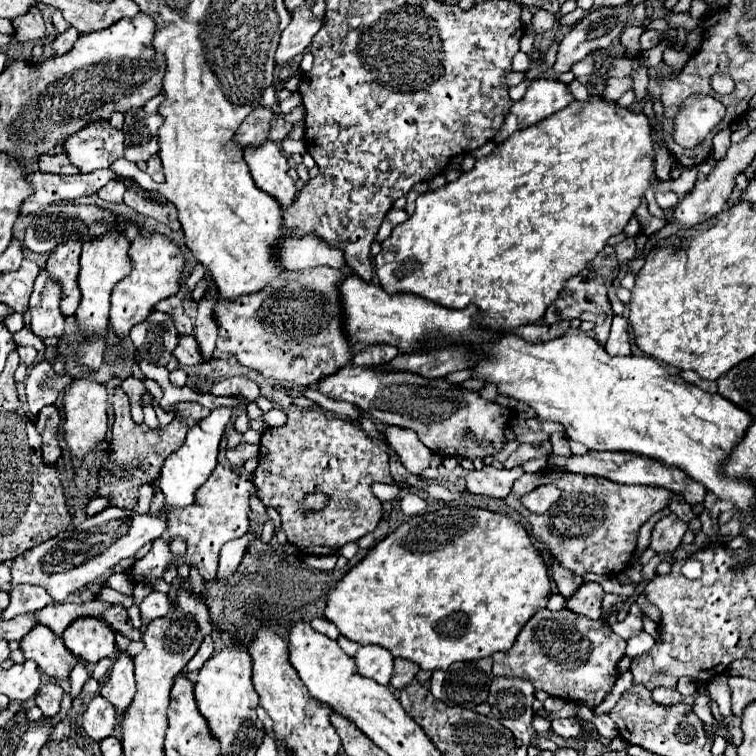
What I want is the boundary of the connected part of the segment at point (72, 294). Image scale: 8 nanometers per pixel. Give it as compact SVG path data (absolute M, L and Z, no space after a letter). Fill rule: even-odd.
M77 241L59 243L49 253L47 265L45 265L49 279L57 281L61 285L61 313L65 317L75 313L77 303L81 299L81 293L77 287L79 253L81 253L81 243L77 243Z

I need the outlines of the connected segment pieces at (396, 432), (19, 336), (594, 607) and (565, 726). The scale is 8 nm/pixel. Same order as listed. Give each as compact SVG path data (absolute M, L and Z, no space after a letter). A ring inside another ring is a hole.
M387 427L385 437L387 437L387 443L399 453L401 465L413 475L423 475L423 471L431 463L429 455L433 453L417 439L417 435L413 435L413 431L409 429Z
M26 328L16 332L13 335L13 339L17 346L32 346L40 355L44 355L45 353L46 345Z
M583 583L575 595L567 599L567 609L571 609L577 615L585 615L589 619L601 617L601 601L605 597L605 591L599 583Z
M551 719L551 729L555 731L555 735L563 737L563 739L573 739L579 737L579 723L575 719Z

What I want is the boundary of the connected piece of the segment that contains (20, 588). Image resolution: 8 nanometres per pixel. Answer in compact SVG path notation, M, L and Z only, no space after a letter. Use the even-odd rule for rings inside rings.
M17 585L9 593L9 597L11 597L11 603L3 611L1 621L9 621L19 613L35 613L41 607L51 603L51 595L45 593L45 589L41 589L37 585Z

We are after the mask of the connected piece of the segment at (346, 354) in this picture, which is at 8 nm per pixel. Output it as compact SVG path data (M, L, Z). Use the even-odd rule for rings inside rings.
M315 267L283 271L257 293L225 299L215 295L215 319L219 325L217 349L235 355L237 363L263 373L269 379L289 381L299 387L317 383L353 359L353 345L343 331L339 285L345 275L339 269Z

